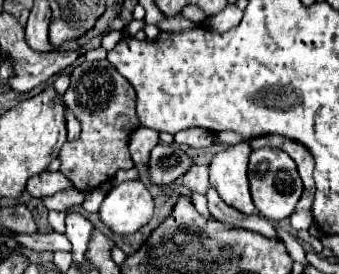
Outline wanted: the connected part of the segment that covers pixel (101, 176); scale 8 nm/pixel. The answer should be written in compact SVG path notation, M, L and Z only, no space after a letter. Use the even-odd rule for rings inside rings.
M104 61L96 63L80 63L70 73L72 81L68 91L64 93L64 103L82 123L82 133L76 141L64 143L60 151L60 171L74 183L80 191L92 191L98 185L106 183L114 177L118 169L134 167L128 139L136 127L140 127L140 119L136 115L136 93L128 79L116 73L116 67Z

